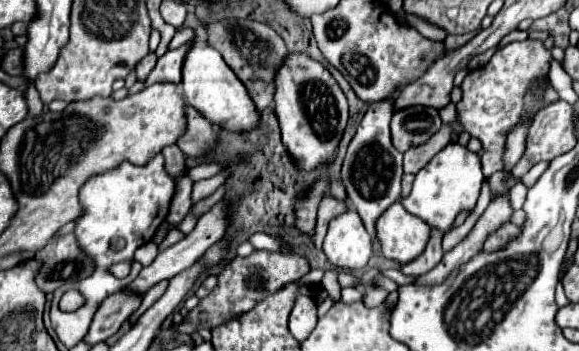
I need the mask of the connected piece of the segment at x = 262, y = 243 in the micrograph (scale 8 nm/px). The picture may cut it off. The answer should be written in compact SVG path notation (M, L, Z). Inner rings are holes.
M257 232L253 234L250 238L250 242L257 250L282 252L282 248L280 248L280 243L276 241L273 237L265 233Z

